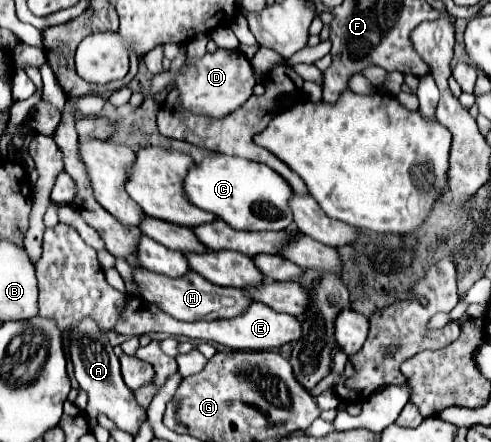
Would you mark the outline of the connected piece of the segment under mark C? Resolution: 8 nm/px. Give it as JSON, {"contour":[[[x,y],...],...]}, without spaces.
{"contour":[[[213,153],[205,157],[201,163],[195,163],[183,183],[185,189],[185,199],[193,203],[195,207],[213,213],[215,217],[223,219],[229,227],[233,229],[243,229],[243,231],[283,231],[291,225],[293,215],[289,211],[289,195],[291,187],[285,185],[285,179],[277,175],[273,169],[269,169],[263,163],[249,161],[245,157],[235,157],[235,155],[225,155],[225,153]]]}

